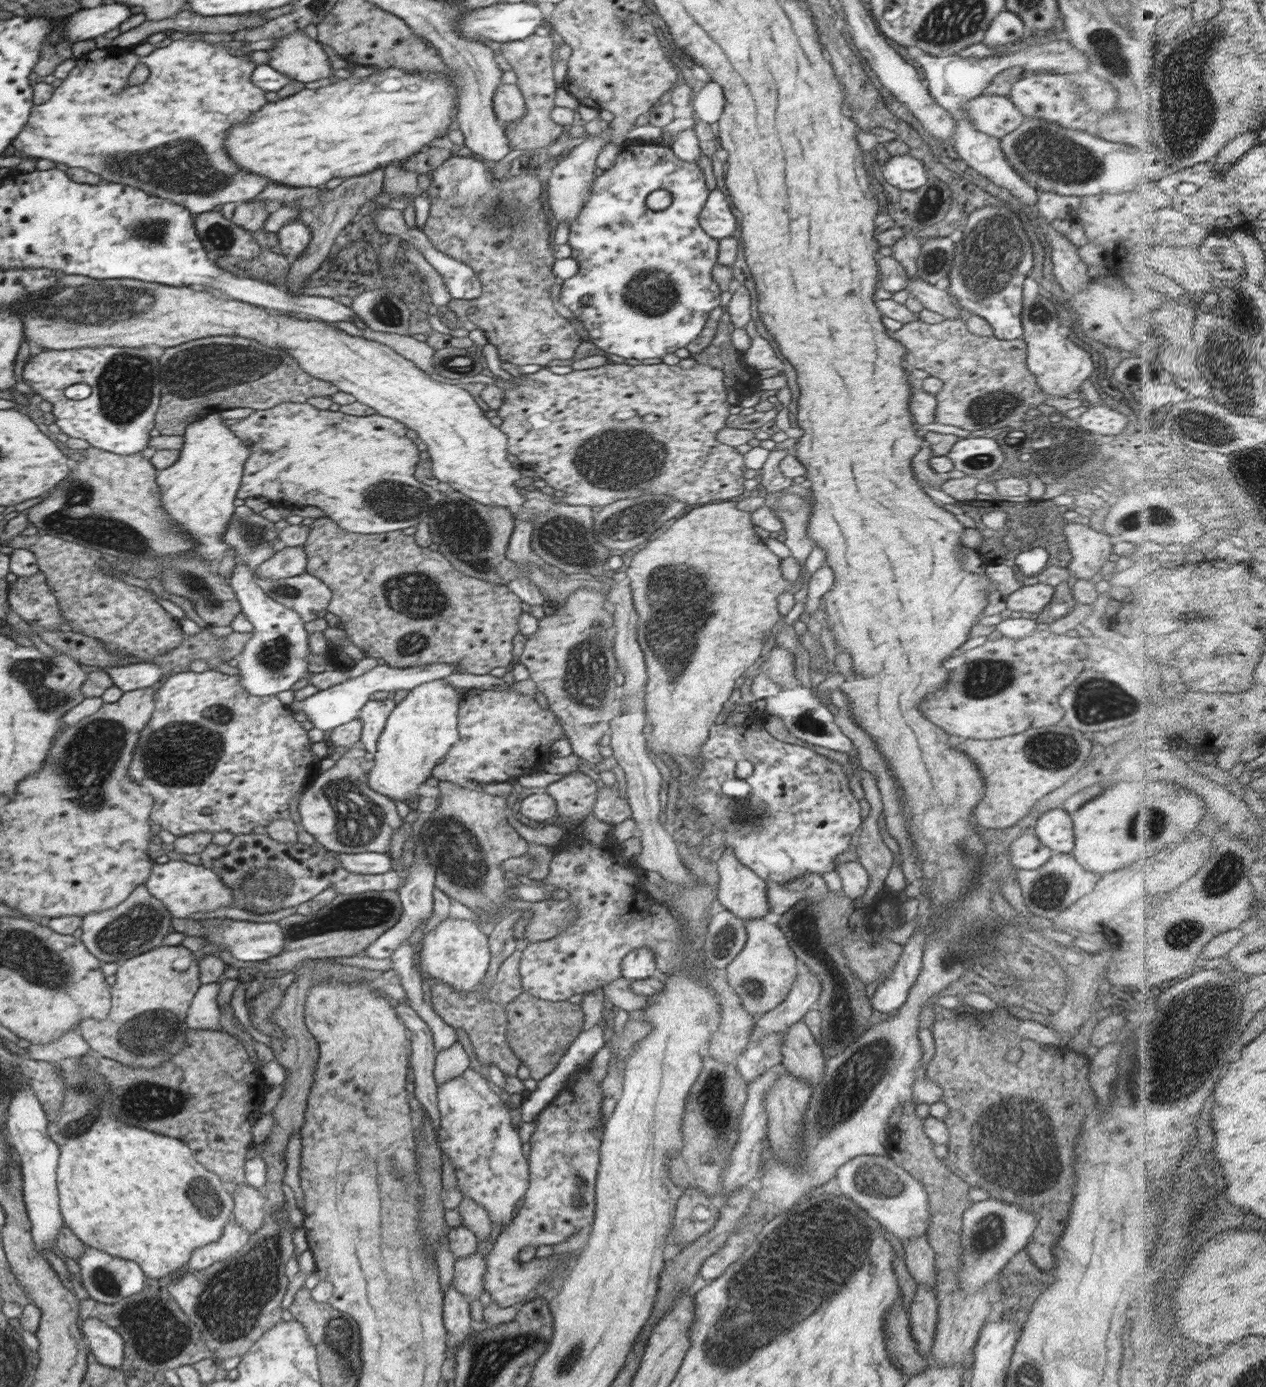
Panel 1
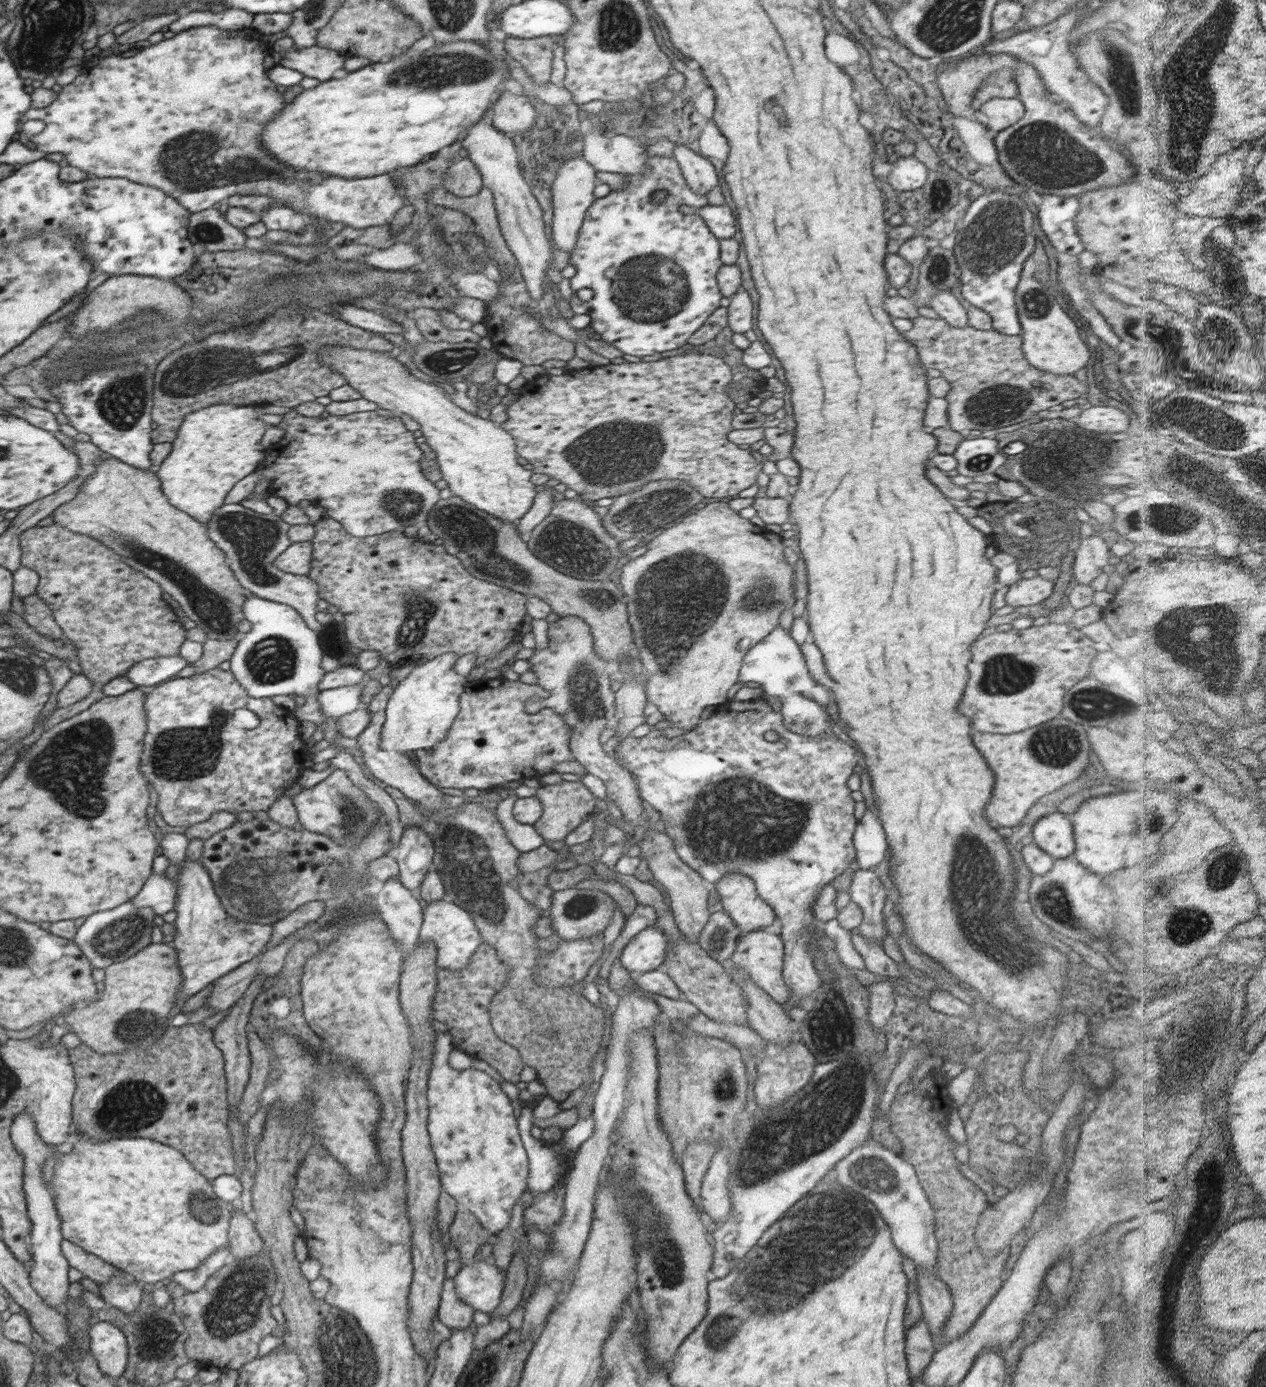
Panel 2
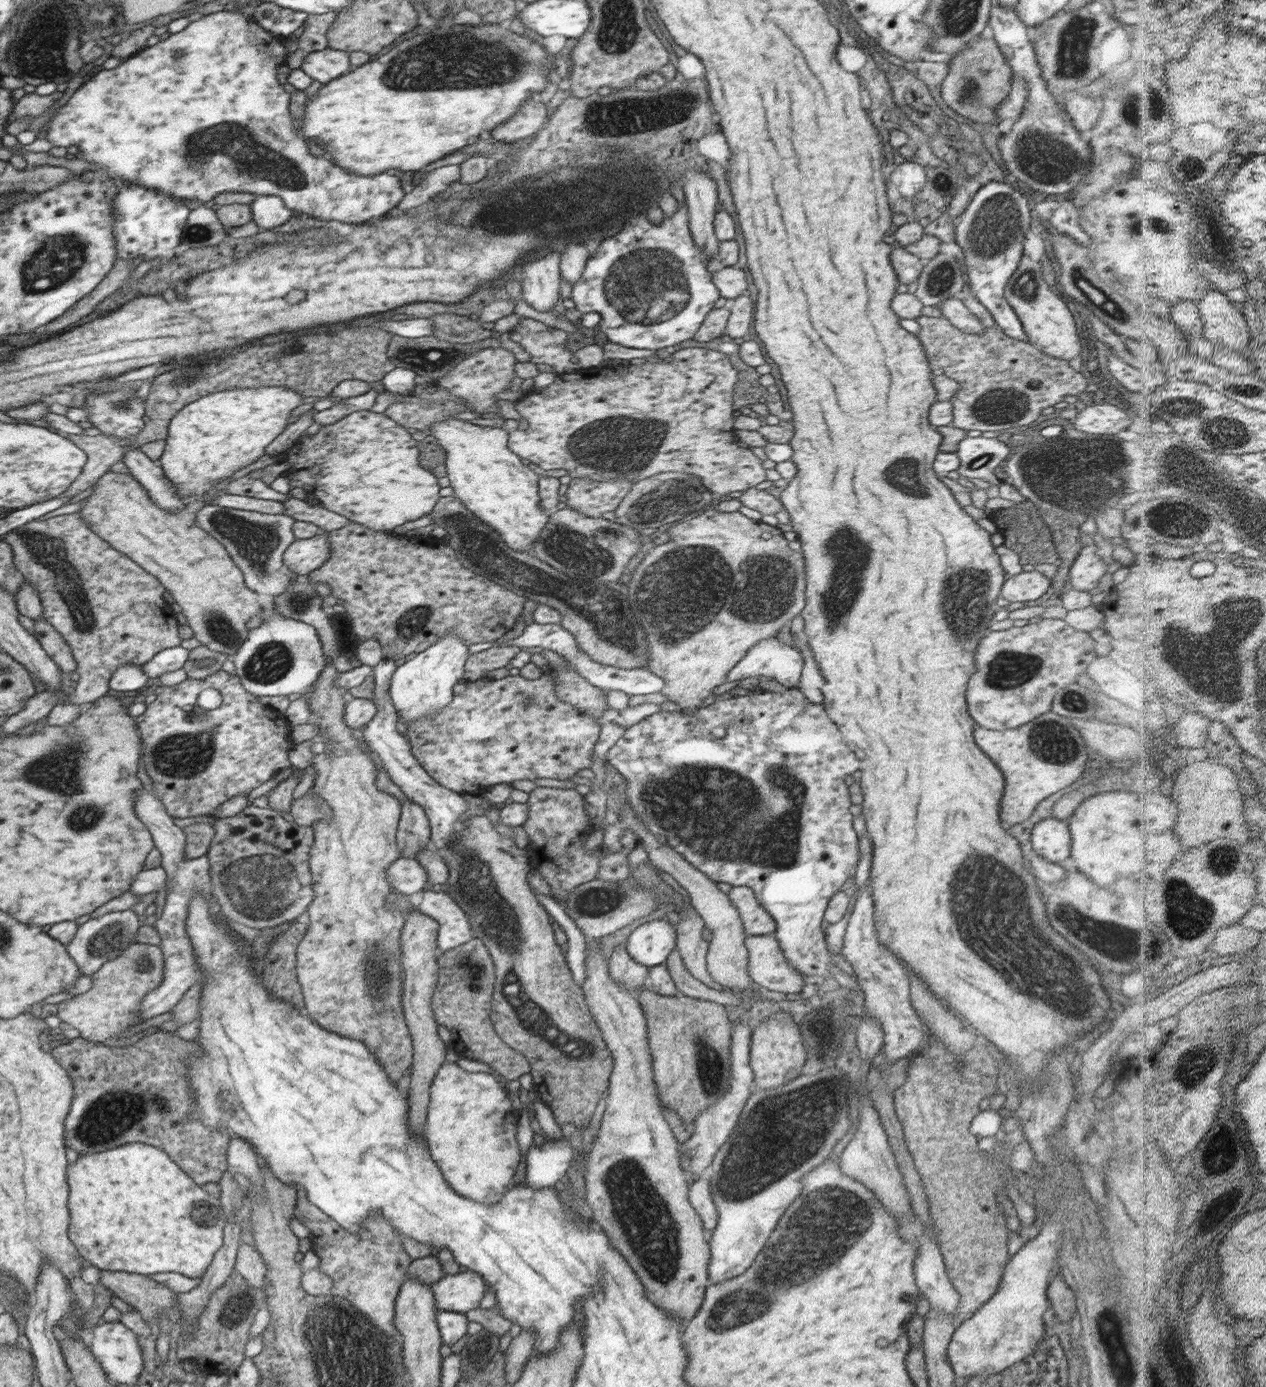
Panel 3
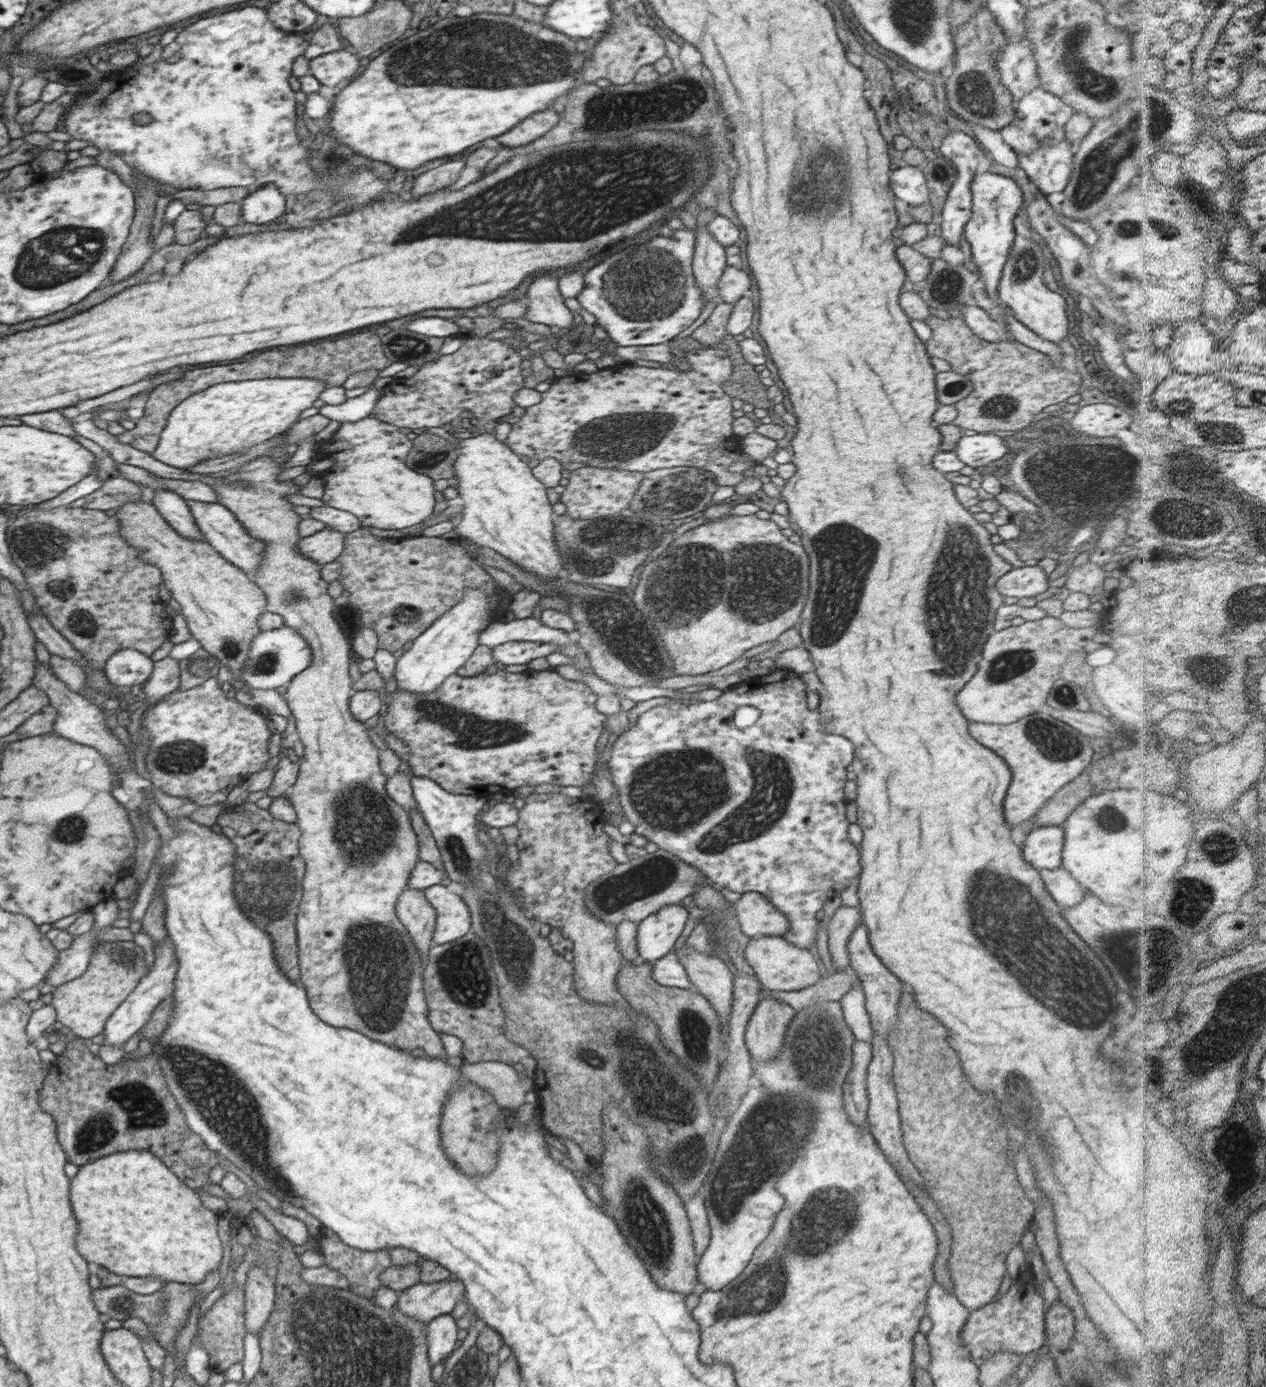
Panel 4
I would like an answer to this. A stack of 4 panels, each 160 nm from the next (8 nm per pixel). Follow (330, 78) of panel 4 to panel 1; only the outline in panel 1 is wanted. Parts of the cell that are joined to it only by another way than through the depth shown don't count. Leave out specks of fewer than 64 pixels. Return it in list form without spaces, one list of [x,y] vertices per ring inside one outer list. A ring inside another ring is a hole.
[[[292,32],[276,40],[276,46],[267,50],[272,69],[290,77],[293,81],[328,81],[334,70],[328,54],[321,44],[302,32]]]

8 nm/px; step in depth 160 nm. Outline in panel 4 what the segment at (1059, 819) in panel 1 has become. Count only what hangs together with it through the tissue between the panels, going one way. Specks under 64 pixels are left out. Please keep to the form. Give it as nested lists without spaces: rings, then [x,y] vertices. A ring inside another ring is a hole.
[[[1044,826],[1019,837],[1023,857],[1034,868],[1054,870],[1061,866],[1065,834],[1062,826]]]

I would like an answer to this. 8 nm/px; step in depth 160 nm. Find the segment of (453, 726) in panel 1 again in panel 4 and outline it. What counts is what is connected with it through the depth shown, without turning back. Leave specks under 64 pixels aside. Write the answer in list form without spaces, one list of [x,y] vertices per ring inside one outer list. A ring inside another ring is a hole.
[[[466,587],[462,592],[462,601],[437,618],[397,660],[394,673],[397,688],[407,692],[434,692],[446,678],[457,674],[479,648],[479,634],[494,620],[491,616],[494,599],[474,587]]]

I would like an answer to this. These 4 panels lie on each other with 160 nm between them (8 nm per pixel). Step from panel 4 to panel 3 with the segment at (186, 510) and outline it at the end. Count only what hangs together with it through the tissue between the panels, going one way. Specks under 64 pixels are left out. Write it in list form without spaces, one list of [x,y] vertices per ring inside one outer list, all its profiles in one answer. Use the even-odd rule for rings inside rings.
[[[132,447],[124,451],[123,462],[129,473],[148,491],[150,498],[162,510],[182,512],[186,504],[177,495],[173,482],[164,474],[158,462],[150,460],[140,447]]]

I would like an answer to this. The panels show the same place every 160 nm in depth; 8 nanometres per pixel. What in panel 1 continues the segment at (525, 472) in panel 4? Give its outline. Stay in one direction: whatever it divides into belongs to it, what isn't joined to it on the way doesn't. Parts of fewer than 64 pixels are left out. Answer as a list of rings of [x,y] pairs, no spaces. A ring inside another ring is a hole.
[[[62,275],[57,283],[50,287],[49,289],[43,290],[39,293],[30,294],[26,303],[27,312],[22,314],[19,311],[19,315],[21,315],[22,320],[22,332],[23,338],[30,344],[31,347],[41,348],[44,350],[68,350],[68,349],[81,349],[89,346],[92,348],[93,346],[102,346],[102,344],[106,344],[106,346],[123,346],[123,347],[132,347],[132,348],[140,348],[142,346],[152,346],[152,344],[156,344],[160,348],[170,348],[172,346],[178,346],[178,344],[184,344],[184,342],[190,342],[190,340],[198,340],[198,338],[208,338],[210,336],[241,336],[242,338],[250,338],[267,346],[268,348],[277,348],[278,350],[286,350],[292,358],[299,364],[302,371],[306,371],[308,374],[312,375],[314,378],[318,380],[323,380],[324,382],[331,382],[336,385],[336,388],[340,392],[344,392],[346,394],[351,394],[352,397],[355,398],[356,401],[373,408],[377,414],[380,416],[386,416],[388,418],[393,418],[398,422],[406,425],[410,430],[415,430],[418,433],[418,440],[424,442],[426,446],[428,446],[430,460],[433,462],[433,475],[440,480],[440,482],[446,482],[455,491],[461,492],[465,494],[468,498],[475,500],[483,505],[488,506],[501,506],[506,507],[511,511],[518,511],[519,508],[524,504],[525,498],[523,494],[519,493],[520,488],[516,487],[513,482],[516,480],[520,480],[522,475],[520,475],[520,471],[508,461],[508,441],[507,434],[502,432],[500,428],[492,425],[490,423],[490,419],[487,418],[482,409],[478,407],[478,404],[474,401],[474,396],[470,394],[470,391],[464,390],[460,385],[452,385],[452,383],[444,383],[438,380],[434,380],[431,378],[428,373],[425,373],[423,370],[420,370],[412,361],[406,360],[403,356],[400,356],[397,352],[394,352],[389,346],[385,344],[374,342],[372,340],[368,340],[364,337],[356,337],[348,335],[348,333],[341,331],[340,329],[333,329],[328,323],[319,321],[313,318],[304,317],[304,319],[299,319],[299,316],[291,317],[290,315],[283,312],[275,312],[273,314],[267,314],[266,309],[263,307],[257,307],[242,301],[230,299],[225,295],[220,296],[213,291],[209,291],[207,289],[200,289],[197,287],[183,287],[183,286],[168,286],[164,284],[158,284],[155,282],[134,282],[134,279],[104,279],[104,280],[94,280],[94,278],[90,278],[88,276],[80,276],[80,275]]]

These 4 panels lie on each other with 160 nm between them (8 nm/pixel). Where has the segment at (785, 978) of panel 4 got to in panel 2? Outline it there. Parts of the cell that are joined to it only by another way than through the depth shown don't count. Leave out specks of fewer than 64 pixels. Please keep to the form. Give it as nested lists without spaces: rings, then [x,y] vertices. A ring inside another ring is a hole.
[[[758,929],[749,933],[744,932],[743,939],[739,941],[730,959],[735,968],[741,968],[751,982],[757,984],[776,1004],[783,1007],[791,996],[790,989],[788,989],[783,978],[784,955],[785,946],[782,937],[778,934],[766,932],[765,929]]]

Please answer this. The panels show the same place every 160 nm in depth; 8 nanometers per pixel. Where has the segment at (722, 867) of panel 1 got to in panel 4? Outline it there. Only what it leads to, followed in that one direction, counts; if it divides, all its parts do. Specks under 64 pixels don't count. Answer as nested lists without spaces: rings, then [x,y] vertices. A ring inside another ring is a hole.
[[[741,893],[734,903],[740,930],[746,936],[783,936],[789,929],[786,915],[782,914],[765,896],[760,893]]]

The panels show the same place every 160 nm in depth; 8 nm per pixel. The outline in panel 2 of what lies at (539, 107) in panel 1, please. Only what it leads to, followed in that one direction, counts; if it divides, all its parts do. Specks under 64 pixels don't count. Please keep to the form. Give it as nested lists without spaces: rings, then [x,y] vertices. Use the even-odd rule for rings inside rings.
[[[508,36],[505,39],[508,58],[522,66],[538,86],[550,81],[554,47],[555,43],[548,36],[530,39]]]

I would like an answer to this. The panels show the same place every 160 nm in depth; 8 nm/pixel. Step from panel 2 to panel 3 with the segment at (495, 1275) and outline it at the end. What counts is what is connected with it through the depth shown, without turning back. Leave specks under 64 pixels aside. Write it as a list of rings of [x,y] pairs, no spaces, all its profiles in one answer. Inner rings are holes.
[[[476,1272],[446,1275],[431,1284],[438,1311],[466,1313],[480,1306],[487,1284]]]

